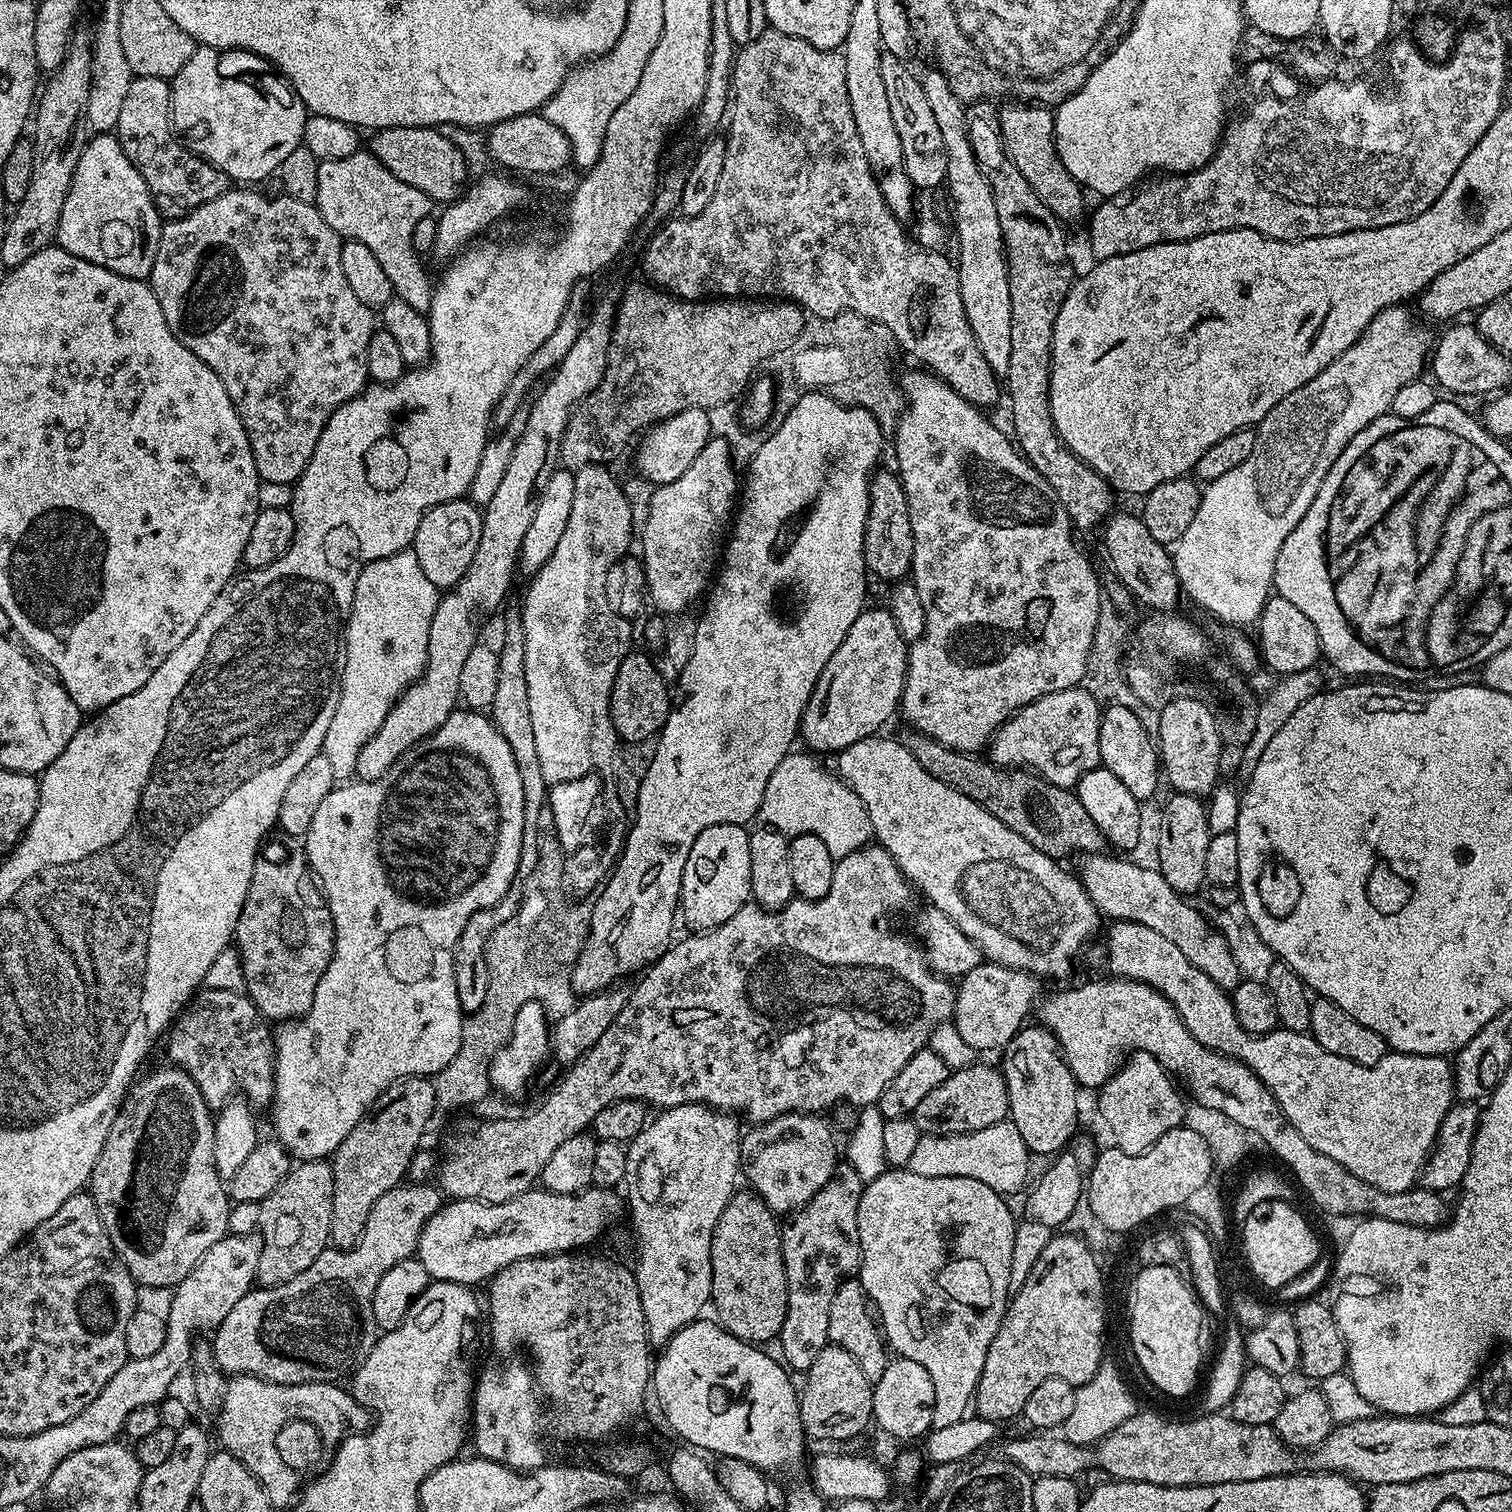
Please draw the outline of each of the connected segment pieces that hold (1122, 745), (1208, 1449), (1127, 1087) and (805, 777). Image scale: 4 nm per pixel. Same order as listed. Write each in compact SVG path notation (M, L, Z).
M1109 703L1107 707L1101 711L1100 714L1100 733L1098 734L1098 746L1100 747L1100 763L1106 769L1110 770L1110 774L1114 774L1114 778L1119 778L1119 780L1126 786L1126 790L1130 790L1130 794L1134 794L1134 798L1141 802L1147 802L1152 795L1156 792L1156 787L1162 784L1162 765L1160 763L1160 757L1158 755L1158 744L1154 739L1154 736L1147 732L1146 726L1140 721L1139 715L1135 713L1134 710L1128 709L1124 705Z
M1137 1411L1094 1444L1075 1444L1060 1434L1032 1434L999 1445L999 1455L1033 1478L1076 1478L1087 1468L1101 1468L1113 1481L1187 1488L1190 1484L1250 1482L1297 1471L1297 1453L1282 1442L1271 1424L1250 1426L1228 1414L1200 1414L1197 1420L1167 1420L1156 1412Z
M1135 1051L1131 1053L1120 1065L1120 1069L1098 1089L1100 1116L1104 1119L1105 1126L1112 1131L1113 1138L1116 1139L1113 1140L1115 1147L1120 1148L1126 1154L1137 1156L1150 1150L1150 1146L1154 1146L1154 1142L1158 1142L1158 1138L1162 1138L1162 1134L1181 1127L1185 1123L1184 1100L1180 1097L1179 1091L1181 1092L1181 1089L1174 1083L1170 1073L1149 1052Z
M789 754L778 762L774 774L770 774L770 782L766 782L766 794L762 794L762 806L758 816L769 828L777 830L786 837L814 834L826 842L826 850L834 858L854 854L865 847L873 839L870 814L850 790L845 780L840 779L835 771L823 768L817 757L796 756Z

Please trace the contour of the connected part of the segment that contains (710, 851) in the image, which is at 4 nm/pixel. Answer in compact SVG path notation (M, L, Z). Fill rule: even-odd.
M742 824L710 826L698 834L694 846L690 846L690 858L686 858L686 870L682 870L680 906L682 920L692 930L707 930L722 926L726 918L734 918L742 906L749 903L750 886L750 838L749 829Z

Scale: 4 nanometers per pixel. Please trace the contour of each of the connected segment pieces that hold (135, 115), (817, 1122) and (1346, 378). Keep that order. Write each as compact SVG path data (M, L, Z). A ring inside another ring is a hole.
M137 76L130 82L130 91L122 101L122 111L118 118L115 137L119 140L126 158L134 162L138 174L146 182L153 202L165 221L177 220L187 212L193 212L198 206L218 198L223 192L229 191L230 181L225 172L220 172L216 167L202 156L196 155L191 147L182 143L181 137L174 131L172 122L172 85L162 78L146 78Z
M788 1112L773 1120L766 1120L755 1125L753 1132L745 1131L740 1142L740 1163L743 1179L748 1179L750 1188L760 1196L762 1202L775 1214L791 1214L801 1208L826 1182L832 1180L838 1167L836 1160L836 1140L828 1129L829 1121L816 1114Z
M1408 306L1387 308L1378 313L1370 322L1370 326L1366 326L1366 330L1358 338L1358 342L1354 342L1354 346L1350 346L1350 350L1338 354L1338 358L1334 358L1334 362L1330 362L1330 366L1326 366L1326 370L1322 370L1310 382L1306 382L1306 386L1298 386L1298 390L1294 390L1294 394L1286 394L1286 398L1282 398L1282 402L1278 402L1274 406L1274 410L1270 410L1270 414L1266 414L1266 418L1261 420L1255 429L1256 441L1250 458L1246 458L1246 462L1242 462L1242 466L1237 466L1235 470L1222 474L1222 478L1207 484L1201 491L1198 514L1194 514L1190 526L1186 526L1186 534L1182 534L1182 538L1178 538L1170 548L1174 570L1180 579L1183 595L1187 599L1189 596L1198 607L1205 608L1210 615L1217 616L1224 624L1244 626L1240 624L1255 625L1259 621L1260 611L1264 609L1264 604L1273 591L1274 566L1278 562L1282 542L1286 542L1286 538L1290 538L1294 526L1298 526L1298 522L1302 522L1302 514L1306 514L1306 510L1310 510L1310 502L1314 502L1314 494L1318 494L1326 474L1330 474L1330 466L1334 466L1334 462L1338 462L1342 450L1346 450L1346 446L1352 441L1354 434L1366 430L1366 426L1370 426L1370 422L1374 422L1380 416L1385 415L1392 407L1394 394L1398 394L1398 390L1402 390L1402 386L1406 386L1411 380L1417 379L1423 373L1420 372L1423 368L1425 371L1430 360L1430 349L1434 344L1434 336L1428 333L1429 325L1427 323L1417 319L1414 312L1413 316Z

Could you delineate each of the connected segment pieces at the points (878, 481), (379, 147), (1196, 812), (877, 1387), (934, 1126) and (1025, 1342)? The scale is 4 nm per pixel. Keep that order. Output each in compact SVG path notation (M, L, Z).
M877 471L868 481L868 517L864 535L864 566L873 577L903 581L912 571L914 530L910 530L910 506L895 471Z
M390 126L373 131L372 145L370 151L394 178L401 182L406 182L406 186L414 186L414 190L422 190L437 205L447 206L464 193L466 185L469 183L468 164L464 161L464 152L448 136L443 136L440 128L415 128L414 126Z
M1176 792L1165 802L1164 813L1160 816L1155 863L1162 878L1166 878L1166 882L1170 882L1170 886L1174 886L1174 890L1181 894L1198 891L1208 872L1208 847L1212 844L1212 832L1208 829L1208 812L1204 804L1201 797Z
M900 1357L891 1359L882 1377L873 1383L872 1414L876 1426L900 1440L923 1437L931 1428L934 1408L934 1384L930 1374L918 1362Z
M973 1062L964 1068L949 1071L946 1082L942 1082L938 1090L930 1090L930 1094L926 1094L922 1102L918 1102L911 1118L919 1126L921 1133L930 1136L957 1136L974 1130L986 1130L986 1126L994 1126L998 1122L1009 1119L1008 1091L1003 1071L997 1065L995 1068L992 1064L980 1064L980 1062Z
M1053 1235L1046 1250L1038 1254L1038 1262L1034 1262L1030 1278L1022 1282L1022 1290L1011 1297L1008 1311L998 1326L998 1334L994 1342L990 1342L986 1366L982 1366L976 1387L975 1415L997 1422L1019 1417L1026 1406L1026 1398L1030 1398L1030 1394L1040 1383L1046 1382L1046 1378L1057 1376L1074 1386L1090 1382L1105 1359L1106 1342L1100 1337L1100 1298L1105 1293L1106 1276L1100 1273L1100 1264L1088 1249L1087 1242L1076 1236Z

